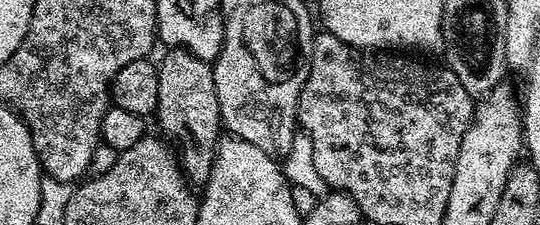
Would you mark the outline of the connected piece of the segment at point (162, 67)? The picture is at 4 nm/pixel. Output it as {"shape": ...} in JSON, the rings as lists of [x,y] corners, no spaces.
{"shape":[[[169,49],[157,63],[159,101],[155,119],[161,122],[164,138],[181,146],[179,162],[182,172],[194,184],[204,185],[209,179],[217,140],[222,138],[223,124],[219,97],[215,93],[215,77],[210,64],[204,63],[190,51]]]}

